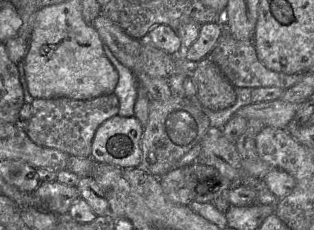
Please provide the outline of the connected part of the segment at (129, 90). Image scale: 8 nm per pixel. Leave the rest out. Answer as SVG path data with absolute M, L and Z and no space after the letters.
M105 44L103 45L103 50L119 76L118 83L114 89L114 94L119 100L118 114L122 117L132 117L134 116L134 105L140 84L133 72L122 65Z

